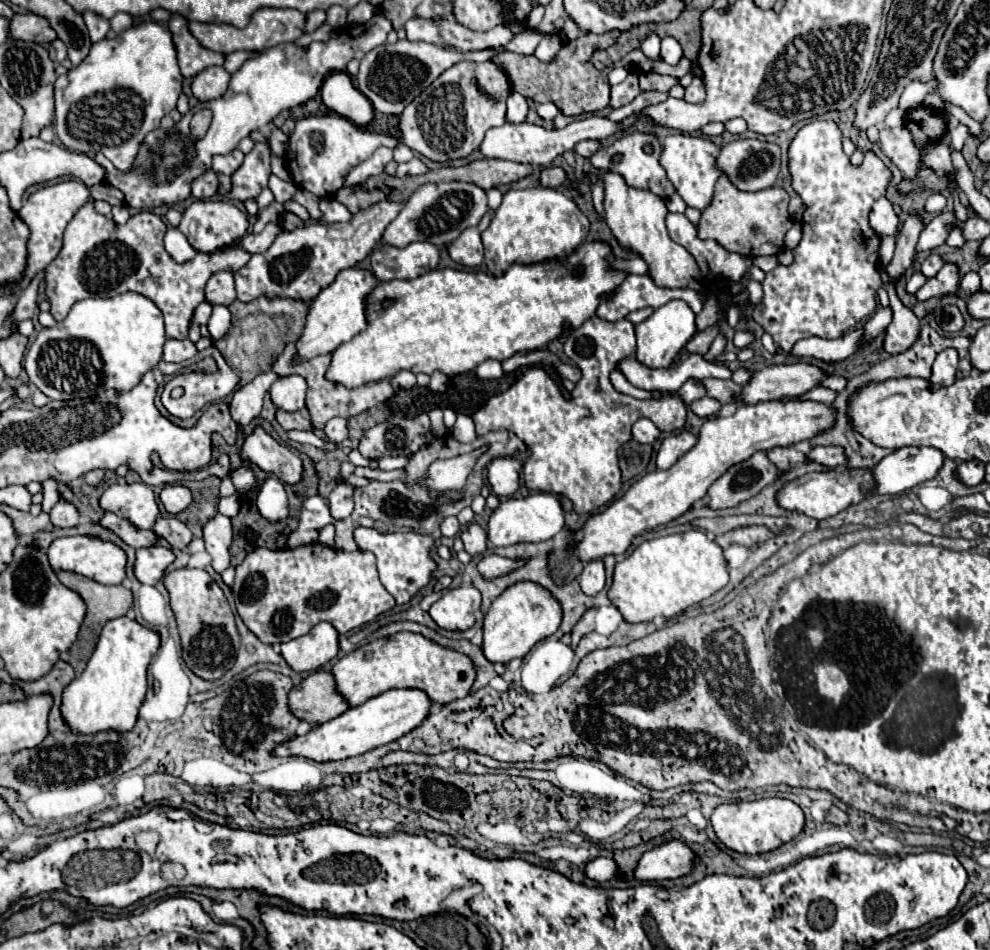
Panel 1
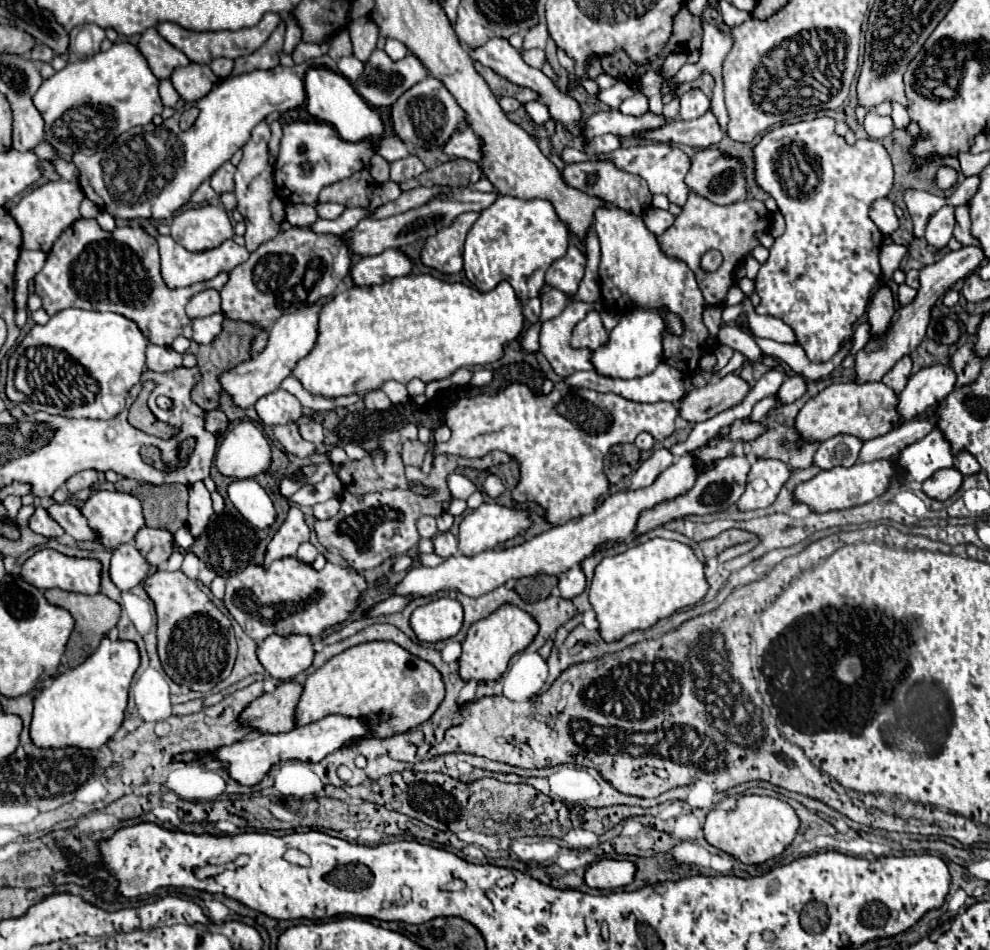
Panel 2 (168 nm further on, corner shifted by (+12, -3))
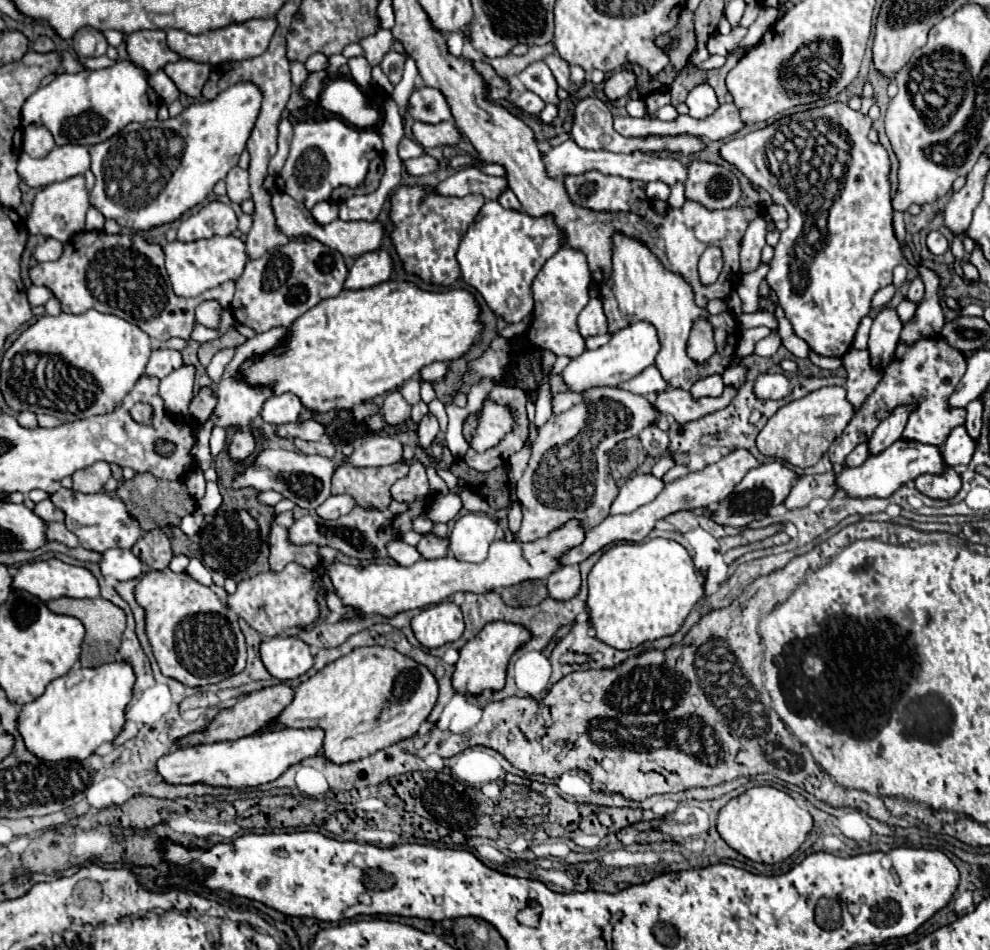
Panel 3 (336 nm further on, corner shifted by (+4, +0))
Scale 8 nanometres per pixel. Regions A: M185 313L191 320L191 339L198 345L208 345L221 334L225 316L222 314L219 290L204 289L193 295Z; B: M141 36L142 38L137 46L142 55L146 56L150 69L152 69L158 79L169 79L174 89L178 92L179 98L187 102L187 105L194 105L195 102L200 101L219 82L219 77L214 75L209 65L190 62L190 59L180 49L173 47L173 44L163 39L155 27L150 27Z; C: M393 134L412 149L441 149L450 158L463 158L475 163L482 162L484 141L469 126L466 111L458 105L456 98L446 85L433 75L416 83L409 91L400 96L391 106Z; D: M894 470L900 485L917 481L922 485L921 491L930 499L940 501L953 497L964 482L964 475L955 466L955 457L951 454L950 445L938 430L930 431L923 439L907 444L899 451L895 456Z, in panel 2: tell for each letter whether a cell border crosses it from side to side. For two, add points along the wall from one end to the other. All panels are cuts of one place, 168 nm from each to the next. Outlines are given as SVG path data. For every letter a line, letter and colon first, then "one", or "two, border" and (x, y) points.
A: two, border (221, 312), (205, 316), (190, 319)
B: two, border (190, 64), (179, 66), (169, 77), (170, 79)
C: two, border (468, 125), (463, 130), (459, 130), (442, 149)
D: two, border (954, 466), (936, 470), (921, 483)

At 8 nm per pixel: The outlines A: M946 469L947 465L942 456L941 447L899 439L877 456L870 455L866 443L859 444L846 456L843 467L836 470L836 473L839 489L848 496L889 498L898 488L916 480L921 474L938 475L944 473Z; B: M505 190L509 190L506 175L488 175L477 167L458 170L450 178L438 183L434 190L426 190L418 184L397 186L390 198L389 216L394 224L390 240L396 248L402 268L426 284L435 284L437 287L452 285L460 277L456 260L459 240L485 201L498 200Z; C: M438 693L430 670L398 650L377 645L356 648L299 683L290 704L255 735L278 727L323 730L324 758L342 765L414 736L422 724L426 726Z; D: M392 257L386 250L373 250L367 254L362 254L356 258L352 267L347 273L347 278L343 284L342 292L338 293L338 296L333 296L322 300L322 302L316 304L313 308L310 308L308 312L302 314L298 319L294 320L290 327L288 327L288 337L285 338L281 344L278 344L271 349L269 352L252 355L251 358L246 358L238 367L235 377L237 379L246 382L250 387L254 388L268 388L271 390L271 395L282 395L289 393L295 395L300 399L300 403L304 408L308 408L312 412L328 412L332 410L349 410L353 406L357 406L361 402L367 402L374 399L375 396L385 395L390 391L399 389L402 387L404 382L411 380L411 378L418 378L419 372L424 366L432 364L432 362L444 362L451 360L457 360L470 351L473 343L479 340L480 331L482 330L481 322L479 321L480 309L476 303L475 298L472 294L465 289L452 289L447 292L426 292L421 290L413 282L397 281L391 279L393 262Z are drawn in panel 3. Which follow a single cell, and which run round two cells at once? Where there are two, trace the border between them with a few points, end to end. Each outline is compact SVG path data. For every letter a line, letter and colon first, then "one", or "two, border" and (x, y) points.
A: two, border (870, 457), (859, 465), (843, 467)
B: two, border (435, 189), (444, 195), (456, 195), (458, 197), (469, 193), (478, 193), (485, 200)
C: one
D: two, border (391, 279), (370, 287), (343, 289)

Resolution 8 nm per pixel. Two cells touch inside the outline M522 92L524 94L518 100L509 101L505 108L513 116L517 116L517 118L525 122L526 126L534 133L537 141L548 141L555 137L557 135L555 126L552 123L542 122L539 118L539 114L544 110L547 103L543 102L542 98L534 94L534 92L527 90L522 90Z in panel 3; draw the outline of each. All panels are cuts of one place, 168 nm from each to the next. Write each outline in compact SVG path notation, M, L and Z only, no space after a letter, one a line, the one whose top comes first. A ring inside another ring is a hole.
M522 90L524 94L518 98L518 100L513 100L515 106L521 108L522 111L527 112L533 116L539 116L547 103L542 101L540 96L534 94L534 92L529 92L527 90Z
M509 101L506 104L506 109L513 114L513 116L517 116L523 122L525 122L526 126L532 130L534 136L536 137L537 141L549 140L555 135L557 135L557 131L555 131L555 126L552 123L545 123L540 120L539 116L533 116L521 110L515 106L514 102Z

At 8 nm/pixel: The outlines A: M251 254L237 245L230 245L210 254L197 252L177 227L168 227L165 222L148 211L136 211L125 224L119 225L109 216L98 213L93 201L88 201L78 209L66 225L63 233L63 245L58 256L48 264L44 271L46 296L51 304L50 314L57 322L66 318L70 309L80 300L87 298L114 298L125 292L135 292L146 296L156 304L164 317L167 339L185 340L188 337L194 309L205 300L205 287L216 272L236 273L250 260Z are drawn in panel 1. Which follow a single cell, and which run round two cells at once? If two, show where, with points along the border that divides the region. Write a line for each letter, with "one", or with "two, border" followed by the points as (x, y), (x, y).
A: two, border (167, 228), (163, 238), (164, 249), (176, 261), (187, 261), (193, 258), (197, 252)

